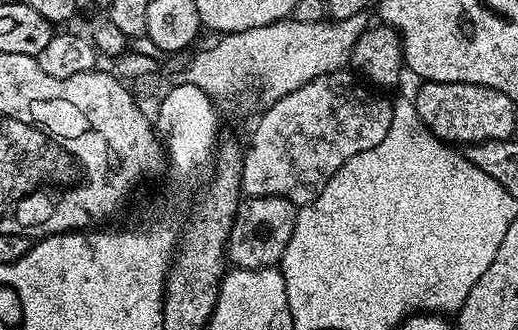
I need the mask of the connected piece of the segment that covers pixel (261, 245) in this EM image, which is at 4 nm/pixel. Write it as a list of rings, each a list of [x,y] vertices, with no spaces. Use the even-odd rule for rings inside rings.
[[[255,195],[242,198],[225,246],[228,262],[234,268],[246,271],[254,271],[260,267],[277,267],[287,249],[287,241],[291,241],[297,212],[298,208],[283,197]]]

